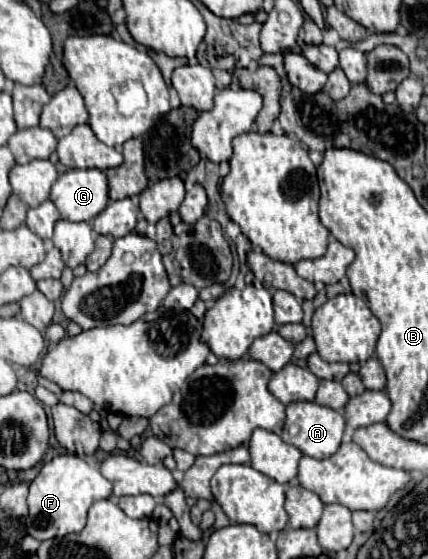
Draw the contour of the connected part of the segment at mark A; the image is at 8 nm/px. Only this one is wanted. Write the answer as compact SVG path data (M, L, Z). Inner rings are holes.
M293 402L287 406L287 420L281 438L297 446L305 456L329 458L341 446L343 430L345 430L345 418L341 412L327 406L319 406L317 402Z

